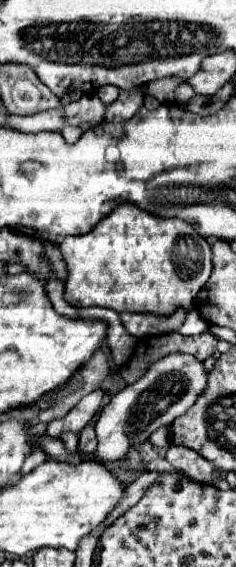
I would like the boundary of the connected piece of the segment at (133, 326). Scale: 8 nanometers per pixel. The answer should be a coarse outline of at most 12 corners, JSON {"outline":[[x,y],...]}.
{"outline":[[123,312],[119,318],[135,338],[177,330],[187,312],[143,316]]}

